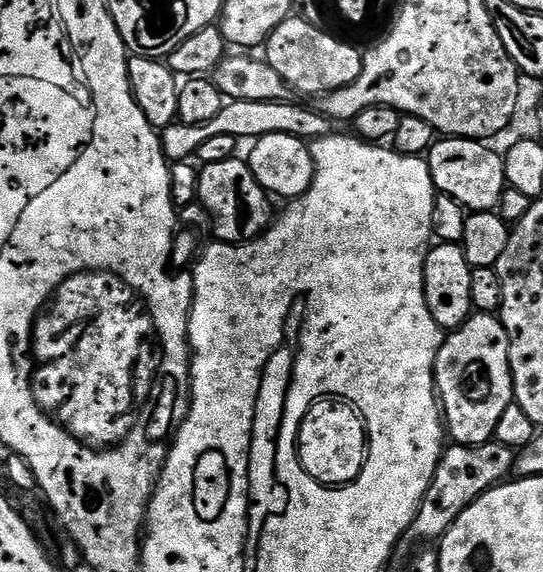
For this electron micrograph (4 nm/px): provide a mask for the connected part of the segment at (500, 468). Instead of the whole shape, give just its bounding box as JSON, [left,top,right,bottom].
[407,442,514,541]

